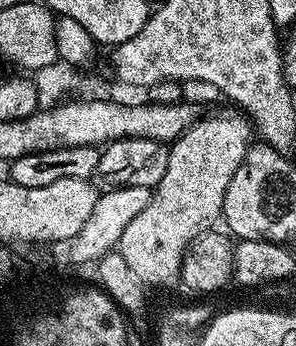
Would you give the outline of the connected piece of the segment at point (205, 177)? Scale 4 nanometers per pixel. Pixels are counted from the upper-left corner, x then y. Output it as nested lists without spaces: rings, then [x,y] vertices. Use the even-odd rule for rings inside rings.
[[[226,107],[219,113],[199,116],[170,145],[168,167],[164,170],[164,179],[151,192],[148,207],[144,207],[131,220],[117,243],[116,251],[127,260],[128,267],[136,273],[145,286],[168,287],[179,282],[181,278],[182,259],[190,242],[200,234],[211,232],[222,217],[224,195],[228,191],[228,183],[232,183],[232,175],[236,175],[236,167],[244,159],[252,144],[252,122],[245,112],[234,107]]]

